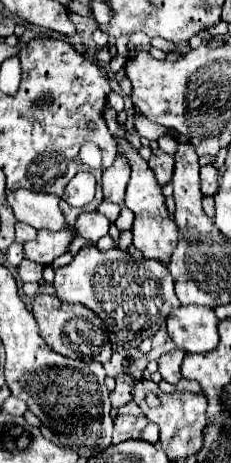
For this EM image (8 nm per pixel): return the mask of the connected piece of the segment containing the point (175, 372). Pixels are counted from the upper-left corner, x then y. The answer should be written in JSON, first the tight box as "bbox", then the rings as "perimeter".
{"bbox":[159,349,185,385],"perimeter":[[[173,349],[165,355],[159,357],[159,373],[163,375],[165,381],[177,385],[181,379],[181,361],[183,361],[185,351],[183,349]]]}

